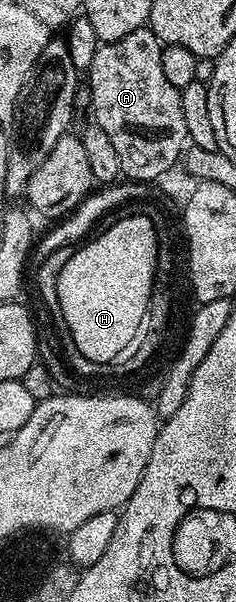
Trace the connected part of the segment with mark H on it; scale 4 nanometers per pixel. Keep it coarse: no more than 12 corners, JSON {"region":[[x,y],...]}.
{"region":[[138,213],[75,247],[62,326],[114,364],[144,324],[158,233]]}

